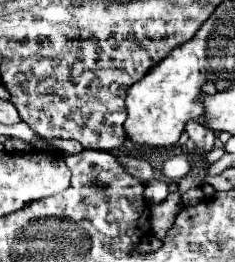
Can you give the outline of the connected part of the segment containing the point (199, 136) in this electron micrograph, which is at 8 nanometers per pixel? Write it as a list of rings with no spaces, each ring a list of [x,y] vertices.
[[[188,121],[186,123],[186,133],[196,143],[196,153],[198,155],[206,155],[214,147],[214,141],[216,141],[214,131],[200,125],[198,121]]]

